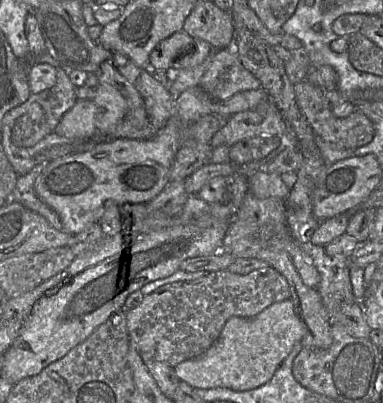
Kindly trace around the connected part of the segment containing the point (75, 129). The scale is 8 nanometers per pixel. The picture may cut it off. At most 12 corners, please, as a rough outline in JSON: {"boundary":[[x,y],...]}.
{"boundary":[[77,99],[53,132],[69,140],[98,134],[99,107]]}

